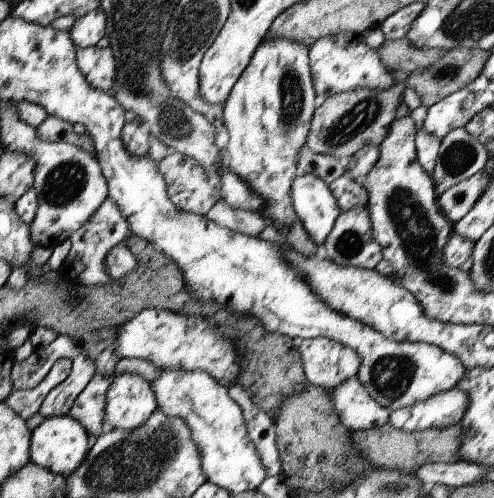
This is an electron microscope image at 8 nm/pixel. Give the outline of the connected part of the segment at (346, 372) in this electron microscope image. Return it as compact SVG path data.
M328 337L302 339L298 347L307 386L318 386L322 390L331 392L334 388L338 388L342 382L357 377L361 360L354 348L350 348L346 344L340 344L336 340L330 340Z

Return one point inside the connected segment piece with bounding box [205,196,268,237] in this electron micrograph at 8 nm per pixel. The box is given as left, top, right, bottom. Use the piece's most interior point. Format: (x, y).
(247, 222)

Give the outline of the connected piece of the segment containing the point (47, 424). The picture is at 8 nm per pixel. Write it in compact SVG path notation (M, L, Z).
M69 414L46 418L32 431L30 461L57 475L70 476L86 460L91 449L90 436L86 429Z

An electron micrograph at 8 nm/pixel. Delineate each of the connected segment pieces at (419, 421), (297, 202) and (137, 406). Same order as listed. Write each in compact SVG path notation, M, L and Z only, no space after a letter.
M450 389L438 392L424 402L416 402L414 406L394 410L390 413L389 423L406 432L450 428L461 424L468 404L470 400L466 390Z
M297 174L290 196L292 196L292 206L307 235L312 238L316 246L322 248L326 236L332 232L334 223L341 213L329 185L317 176Z
M133 373L113 376L112 379L106 395L104 432L116 428L134 430L142 426L157 410L154 386Z

